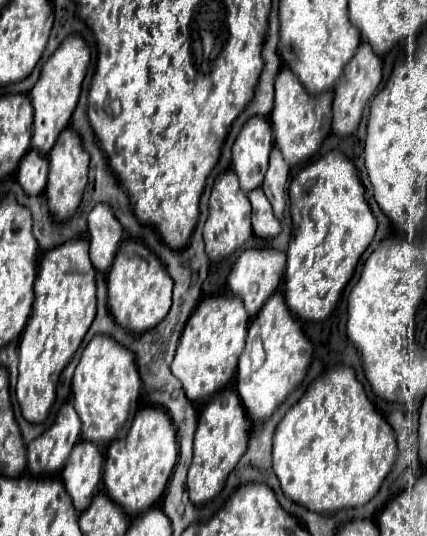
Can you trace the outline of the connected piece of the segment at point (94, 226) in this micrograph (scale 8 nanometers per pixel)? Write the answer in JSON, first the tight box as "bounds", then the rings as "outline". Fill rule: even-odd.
{"bounds":[87,204,123,272],"outline":[[[97,204],[87,218],[89,226],[89,254],[99,272],[107,272],[117,254],[117,246],[123,236],[123,226],[115,218],[111,206]]]}

